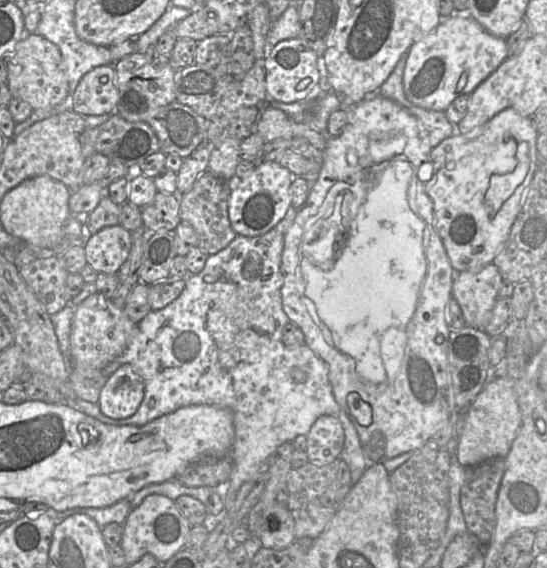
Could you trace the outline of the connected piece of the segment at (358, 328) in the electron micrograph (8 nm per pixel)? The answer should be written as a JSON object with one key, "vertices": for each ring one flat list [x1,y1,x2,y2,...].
{"vertices":[[403,156,390,161,377,184,368,191,349,228,347,239,330,269,320,268,313,258,306,256,305,250,302,252,305,298,313,302,321,322,332,334,331,340,342,354,355,360,357,374,365,380,361,384,381,385,387,382,381,353,382,335,388,328,405,328,410,322,416,311,420,289,427,272,423,238,428,230,409,204,411,174,410,163]]}

